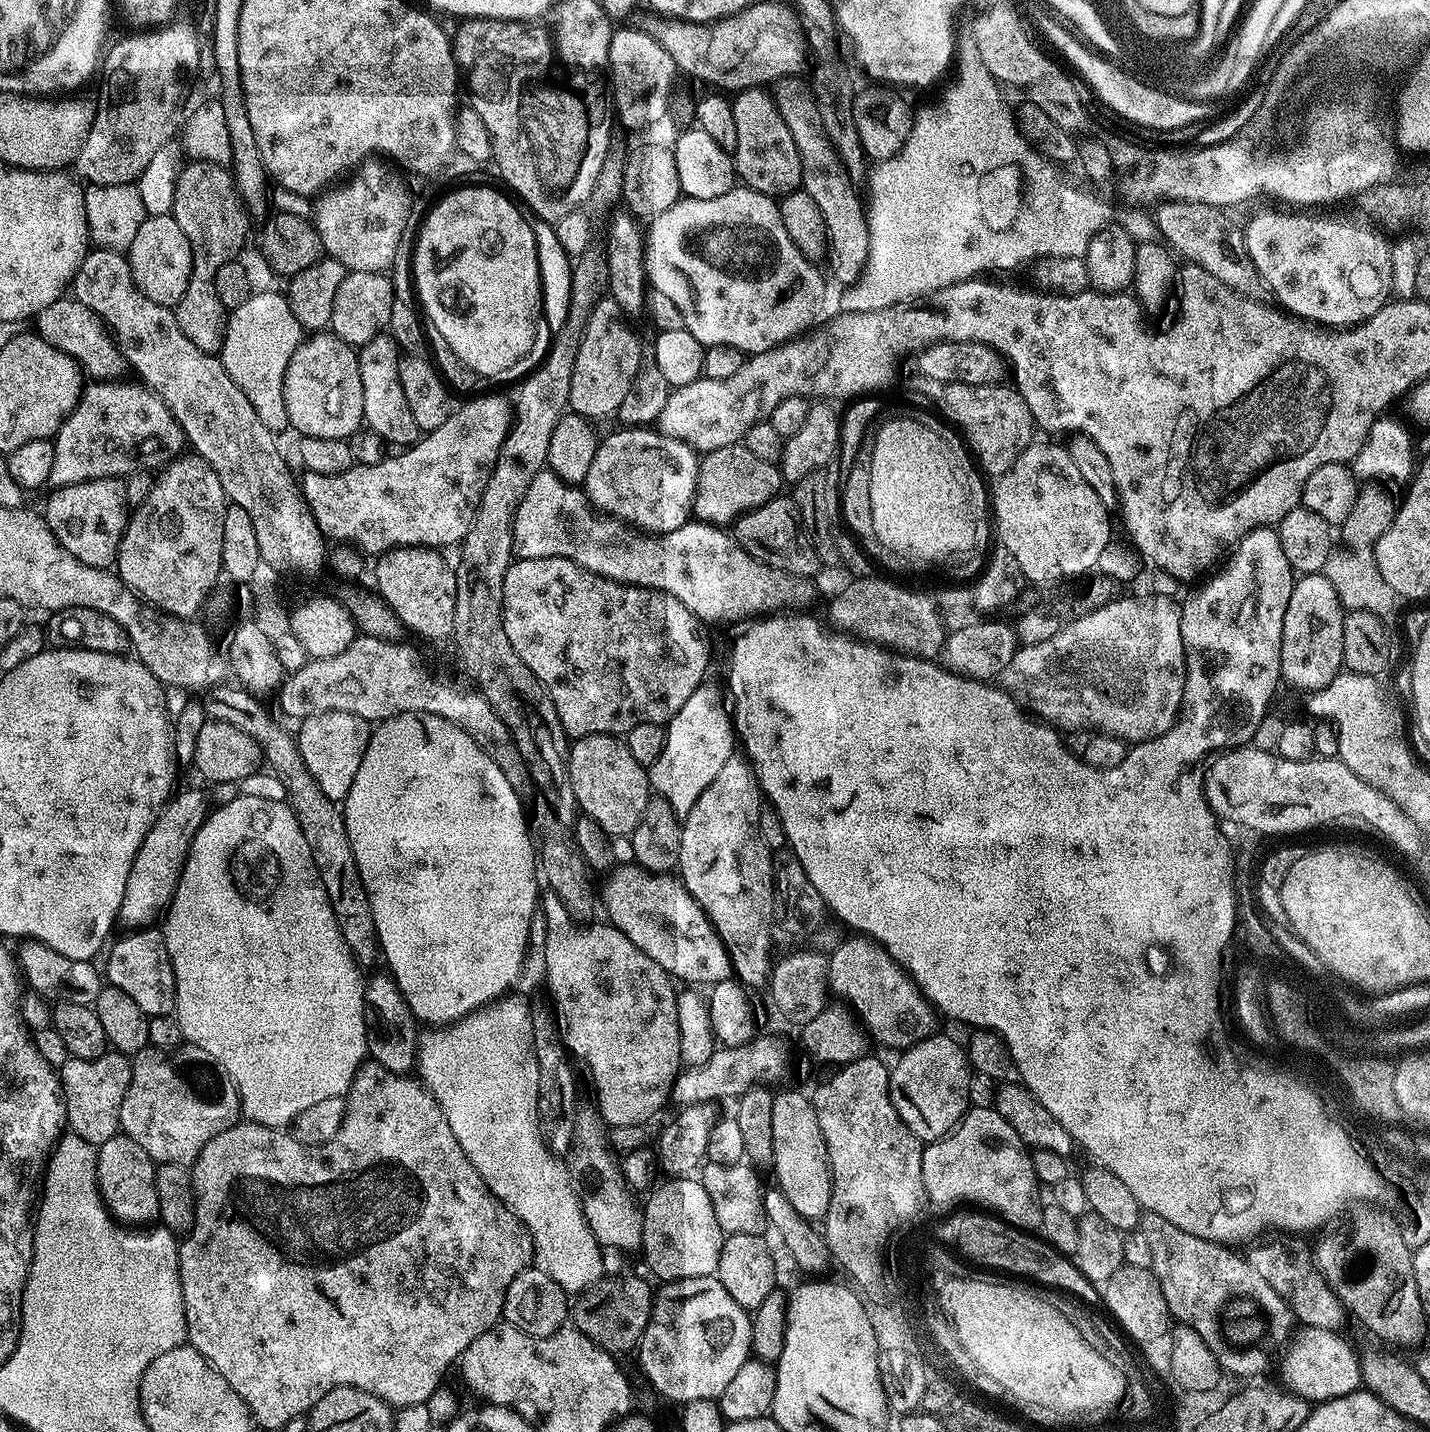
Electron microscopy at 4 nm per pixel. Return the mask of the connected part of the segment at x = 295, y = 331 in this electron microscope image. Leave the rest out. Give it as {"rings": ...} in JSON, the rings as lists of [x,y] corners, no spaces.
{"rings":[[[259,292],[231,309],[224,326],[224,345],[218,355],[226,374],[234,378],[238,390],[250,398],[250,406],[258,410],[258,418],[262,418],[272,432],[280,434],[283,428],[289,427],[284,397],[286,366],[300,344],[302,329],[298,318],[294,318],[294,310],[290,310],[287,295]]]}

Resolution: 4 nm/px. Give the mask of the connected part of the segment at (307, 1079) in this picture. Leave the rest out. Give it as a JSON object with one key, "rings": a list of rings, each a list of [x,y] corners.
{"rings":[[[240,794],[233,801],[213,807],[206,822],[194,834],[188,856],[184,859],[184,869],[176,882],[166,911],[163,913],[162,931],[166,950],[174,970],[176,983],[175,1017],[182,1030],[184,1040],[198,1046],[214,1058],[214,1062],[230,1078],[236,1088],[236,1097],[240,1099],[240,1110],[245,1121],[261,1124],[273,1130],[284,1130],[309,1106],[326,1102],[326,1098],[344,1096],[352,1086],[352,1080],[360,1065],[365,1063],[368,1051],[366,1026],[364,1025],[364,989],[366,976],[359,965],[351,947],[346,944],[334,911],[331,910],[330,898],[323,886],[319,870],[315,866],[310,845],[302,834],[298,818],[283,799],[267,800],[264,796],[246,796]]]}

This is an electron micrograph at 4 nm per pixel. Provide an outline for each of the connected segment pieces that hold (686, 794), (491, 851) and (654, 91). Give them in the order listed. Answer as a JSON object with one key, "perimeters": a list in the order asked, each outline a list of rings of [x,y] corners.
{"perimeters":[[[[701,686],[696,689],[696,693],[674,714],[674,718],[666,725],[666,740],[662,746],[662,754],[658,754],[658,762],[654,762],[650,769],[650,788],[659,799],[670,802],[674,814],[683,818],[690,814],[690,806],[698,802],[698,797],[702,795],[702,790],[714,782],[718,770],[722,770],[722,765],[734,755],[734,725],[729,713],[720,705],[720,696],[709,686]]],[[[401,712],[399,716],[379,721],[373,727],[366,754],[362,754],[362,766],[358,766],[358,774],[354,774],[354,786],[350,786],[350,794],[342,801],[346,834],[349,835],[362,885],[369,895],[383,963],[388,963],[387,971],[417,1021],[424,1023],[425,1020],[428,1026],[451,1026],[509,995],[524,968],[524,955],[529,955],[530,918],[538,911],[538,857],[525,805],[524,808],[520,805],[520,796],[516,792],[519,792],[517,785],[506,782],[506,774],[498,770],[490,754],[486,754],[486,750],[482,750],[466,730],[438,714]]],[[[620,26],[613,31],[608,51],[610,77],[610,100],[614,105],[614,116],[628,128],[648,128],[656,124],[668,112],[668,99],[672,96],[672,83],[678,77],[674,58],[654,42],[649,32]]]]}

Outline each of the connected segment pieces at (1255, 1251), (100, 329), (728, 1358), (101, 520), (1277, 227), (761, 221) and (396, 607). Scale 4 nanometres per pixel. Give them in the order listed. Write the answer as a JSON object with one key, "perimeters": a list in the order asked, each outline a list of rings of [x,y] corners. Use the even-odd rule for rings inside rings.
{"perimeters":[[[[1268,1240],[1265,1244],[1252,1244],[1246,1251],[1246,1258],[1258,1275],[1269,1286],[1274,1286],[1278,1294],[1286,1303],[1292,1306],[1292,1313],[1301,1325],[1309,1328],[1321,1328],[1322,1330],[1336,1330],[1340,1323],[1346,1320],[1344,1305],[1329,1288],[1326,1278],[1312,1263],[1311,1255],[1304,1254],[1299,1260],[1286,1245],[1280,1240]]],[[[61,298],[55,300],[46,310],[35,317],[34,328],[39,336],[50,346],[64,352],[71,360],[75,360],[85,373],[88,372],[92,378],[113,377],[122,368],[122,357],[116,341],[112,339],[107,328],[82,302],[74,298]]],[[[716,1275],[670,1280],[659,1287],[654,1296],[650,1322],[638,1345],[640,1368],[652,1383],[653,1390],[678,1406],[698,1402],[699,1399],[715,1401],[750,1358],[752,1317],[746,1309],[738,1306],[738,1302],[734,1302],[734,1298],[730,1298],[726,1286],[722,1286]]],[[[117,478],[71,484],[55,489],[48,505],[42,508],[42,515],[48,521],[54,538],[58,538],[58,542],[78,558],[78,562],[86,562],[86,566],[111,569],[115,565],[116,551],[130,515],[128,496],[120,484],[123,483]]],[[[1263,210],[1256,215],[1249,215],[1249,224],[1243,225],[1245,238],[1245,248],[1248,251],[1250,262],[1256,270],[1256,275],[1264,282],[1265,286],[1276,295],[1275,303],[1283,311],[1300,317],[1301,320],[1309,321],[1321,326],[1331,326],[1333,329],[1345,326],[1355,326],[1361,324],[1363,320],[1369,320],[1384,304],[1388,303],[1393,295],[1391,286],[1391,250],[1392,244],[1376,228],[1371,228],[1368,224],[1363,224],[1360,220],[1355,220],[1352,216],[1307,216],[1309,214],[1304,210],[1284,210],[1288,212],[1269,212]]],[[[734,186],[726,194],[718,194],[718,198],[702,198],[701,200],[690,200],[681,198],[676,201],[670,210],[662,214],[651,217],[646,228],[646,243],[644,246],[644,270],[646,280],[652,288],[662,290],[662,294],[667,294],[674,301],[674,306],[682,310],[684,328],[698,342],[705,346],[734,346],[739,352],[745,354],[755,354],[765,352],[771,348],[779,348],[782,344],[787,344],[789,340],[799,337],[799,332],[804,332],[820,316],[820,311],[824,308],[824,276],[825,273],[816,269],[817,265],[794,246],[790,234],[786,234],[786,226],[782,226],[782,214],[779,203],[773,197],[762,194],[753,188]]],[[[393,548],[392,551],[383,553],[375,561],[376,564],[376,588],[380,591],[379,599],[383,601],[383,603],[388,605],[388,609],[390,609],[393,615],[396,616],[396,619],[400,621],[401,625],[405,629],[408,628],[412,632],[417,632],[418,635],[421,636],[424,640],[445,640],[447,641],[449,637],[451,637],[452,631],[454,630],[454,598],[456,597],[456,574],[451,563],[447,564],[446,561],[443,560],[441,553],[434,548]]]]}

